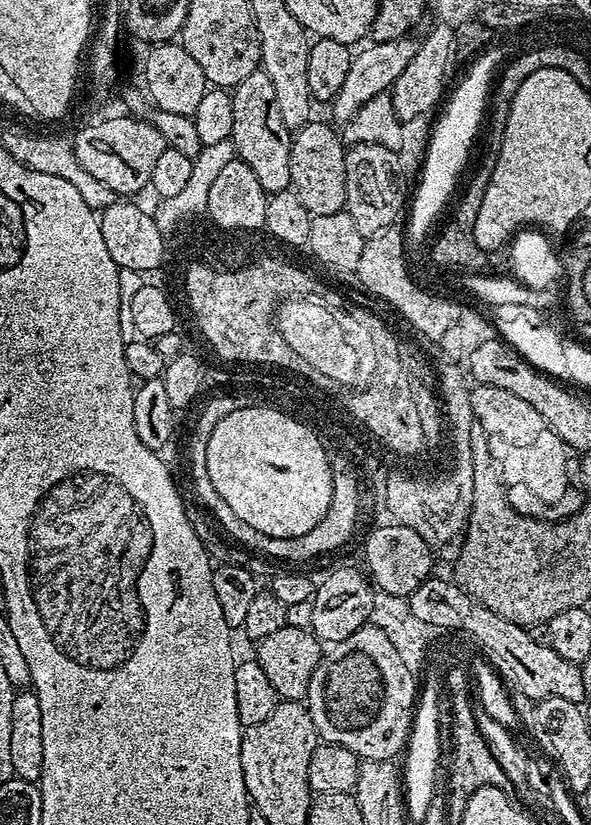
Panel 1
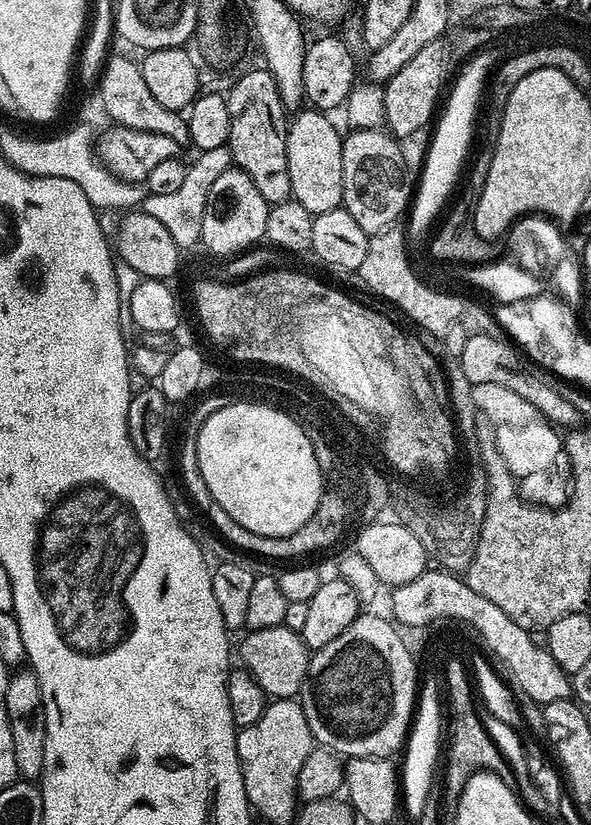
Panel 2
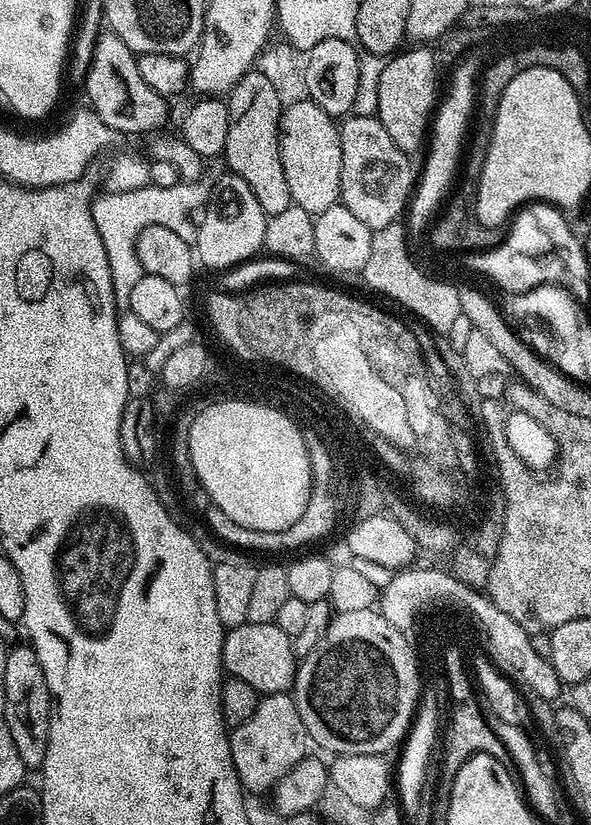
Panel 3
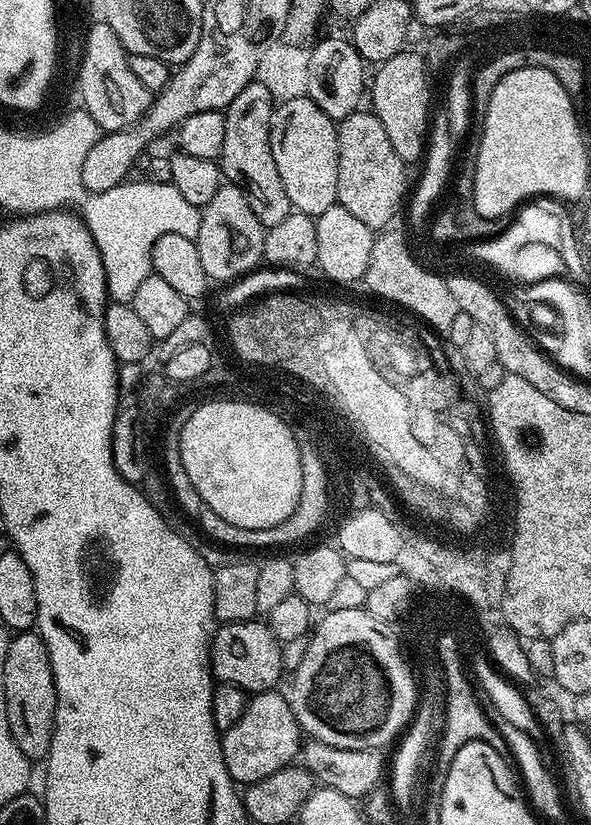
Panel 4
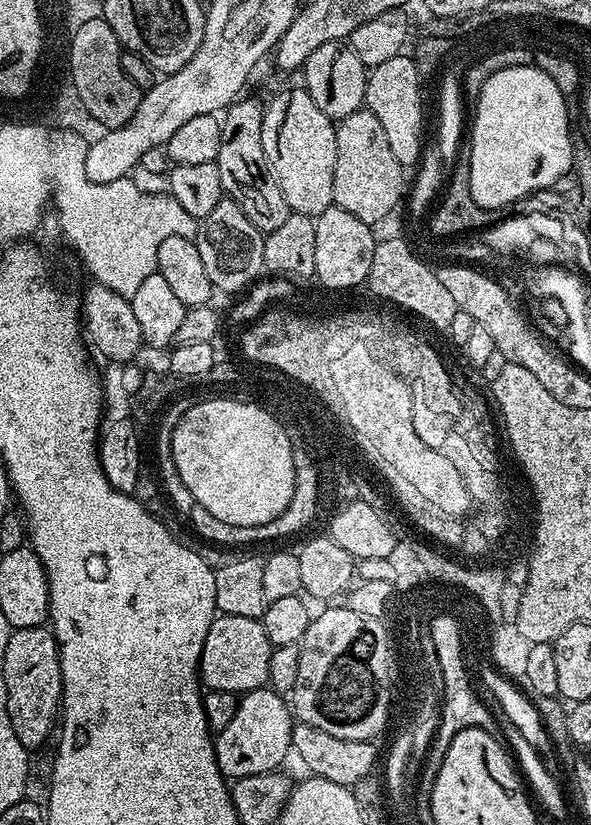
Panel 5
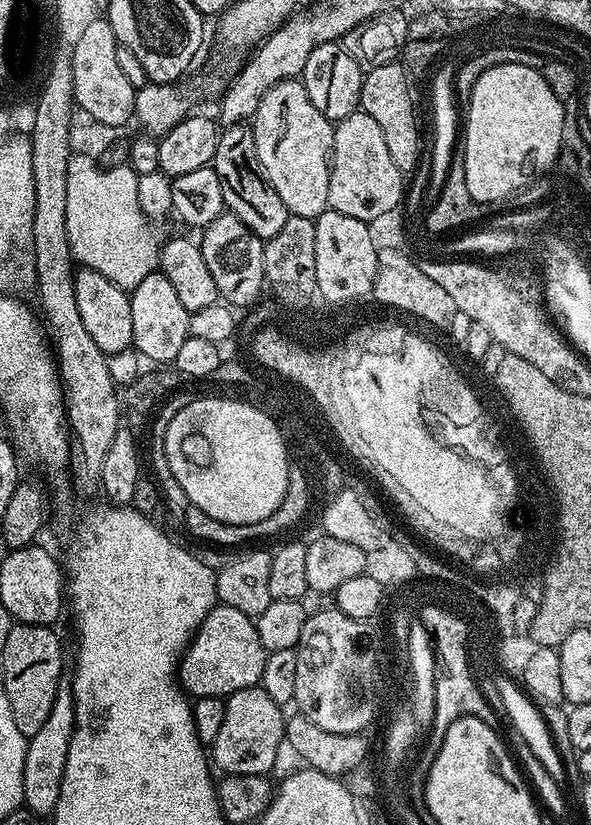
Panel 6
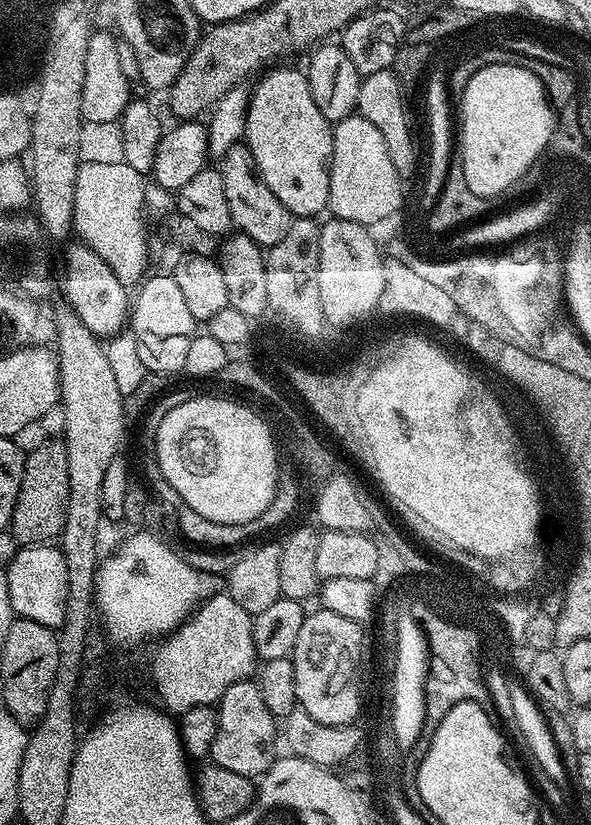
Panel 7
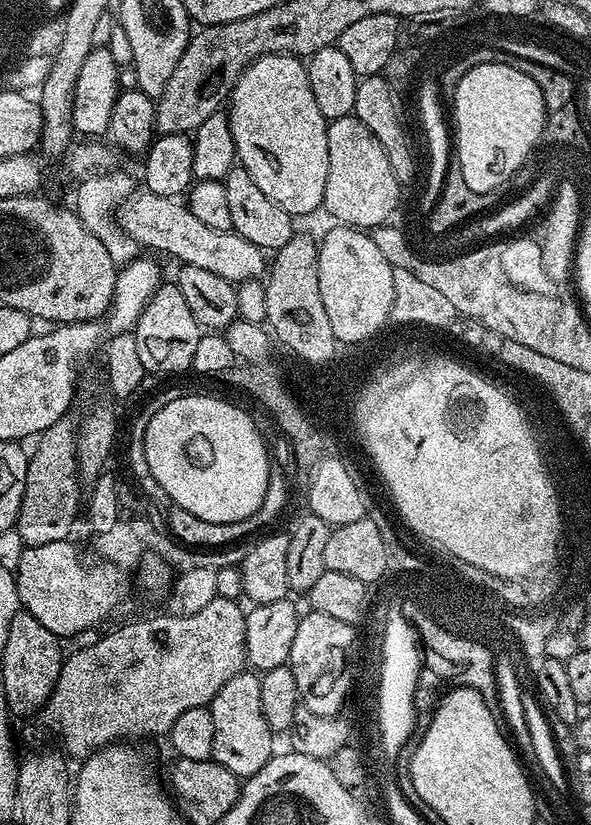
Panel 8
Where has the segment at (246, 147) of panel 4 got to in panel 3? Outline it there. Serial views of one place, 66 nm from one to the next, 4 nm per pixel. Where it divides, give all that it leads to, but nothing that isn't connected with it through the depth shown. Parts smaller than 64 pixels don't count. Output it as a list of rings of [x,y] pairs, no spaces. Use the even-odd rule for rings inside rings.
[[[253,70],[242,77],[227,93],[226,103],[230,114],[230,131],[226,134],[226,146],[222,153],[222,160],[228,163],[227,171],[231,175],[242,178],[250,190],[254,190],[254,198],[258,198],[258,206],[262,206],[265,216],[279,214],[293,204],[290,198],[290,186],[286,182],[286,173],[282,170],[280,161],[280,114],[282,105],[278,92],[273,83],[260,71]]]

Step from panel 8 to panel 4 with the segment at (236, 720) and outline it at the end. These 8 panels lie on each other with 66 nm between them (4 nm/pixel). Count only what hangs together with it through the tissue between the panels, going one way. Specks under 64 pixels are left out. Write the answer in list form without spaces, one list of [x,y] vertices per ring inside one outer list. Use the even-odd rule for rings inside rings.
[[[283,691],[257,692],[248,701],[242,718],[222,733],[220,745],[226,762],[237,785],[247,786],[267,778],[275,771],[291,765],[302,752],[302,729],[296,720],[292,705]]]

